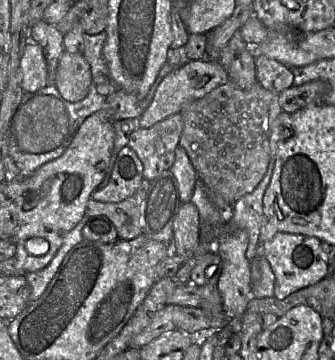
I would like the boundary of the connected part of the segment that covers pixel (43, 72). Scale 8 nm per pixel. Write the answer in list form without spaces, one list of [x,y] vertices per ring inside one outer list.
[[[29,42],[21,59],[22,89],[36,92],[48,84],[47,62],[43,49],[36,42]]]

